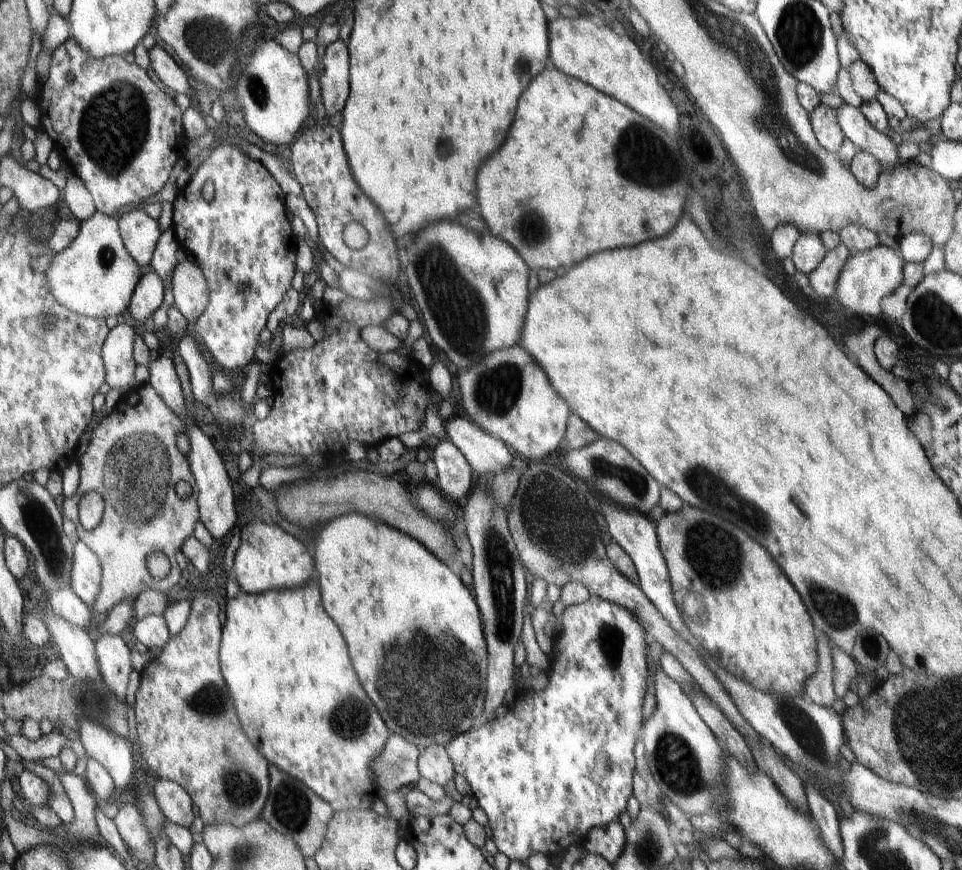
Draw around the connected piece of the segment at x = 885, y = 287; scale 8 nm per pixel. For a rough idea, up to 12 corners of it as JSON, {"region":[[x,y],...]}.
{"region":[[899,250],[849,257],[836,283],[846,308],[880,316],[902,284]]}

